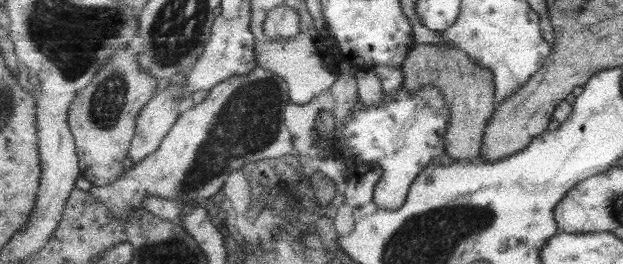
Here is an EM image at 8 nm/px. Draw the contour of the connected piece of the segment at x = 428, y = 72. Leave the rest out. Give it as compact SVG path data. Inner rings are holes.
M414 44L402 65L404 85L411 93L435 86L444 94L451 121L445 135L447 154L457 161L481 161L486 127L496 113L495 74L479 65L466 51L446 45Z

